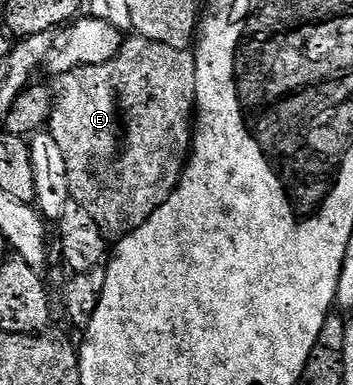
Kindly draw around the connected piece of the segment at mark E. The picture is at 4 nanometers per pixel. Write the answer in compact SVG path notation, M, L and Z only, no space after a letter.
M141 37L135 38L134 51L123 50L122 54L112 57L112 61L104 61L104 65L88 65L77 67L57 76L53 80L54 104L50 113L48 130L52 137L56 137L56 145L60 145L60 153L64 153L64 161L68 161L68 189L70 198L78 203L94 220L96 225L105 233L107 240L123 239L128 233L140 229L164 201L178 187L182 173L186 170L192 150L192 124L196 119L196 61L194 51L190 49L172 49L172 45L160 45L160 41L150 41Z

